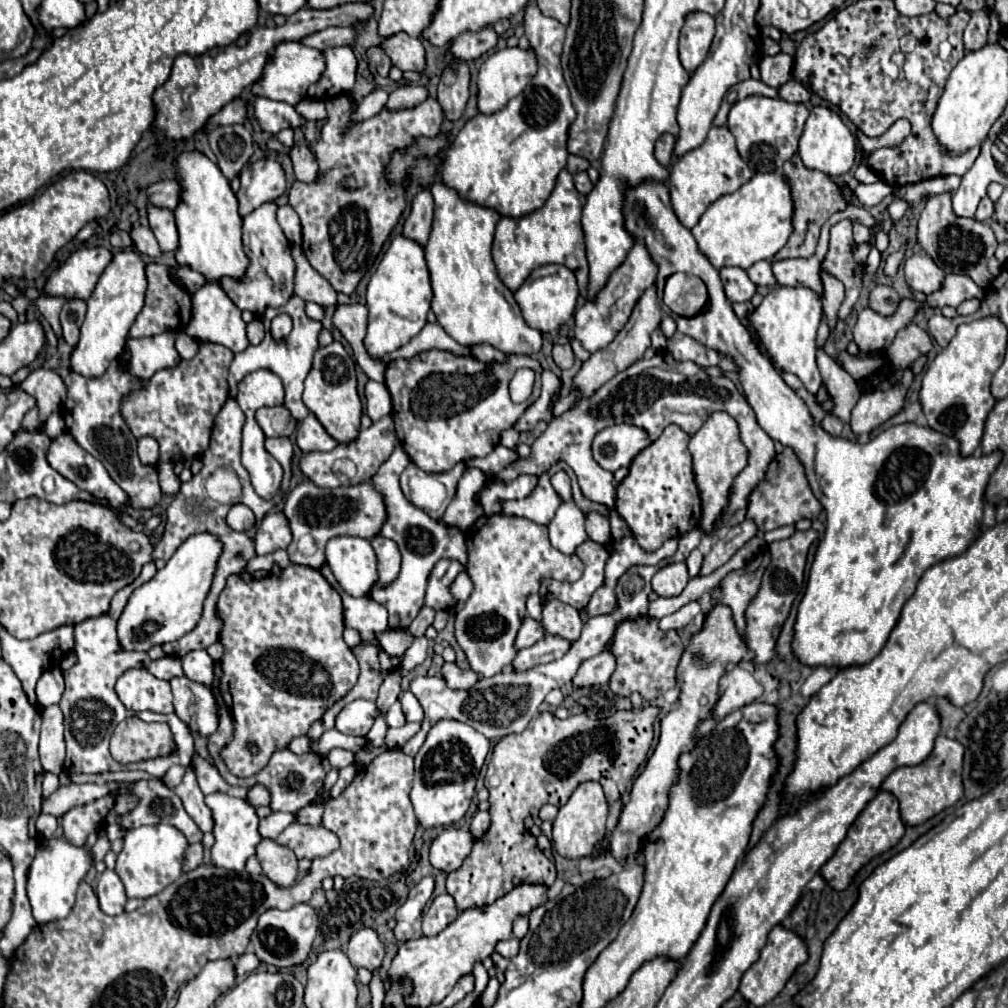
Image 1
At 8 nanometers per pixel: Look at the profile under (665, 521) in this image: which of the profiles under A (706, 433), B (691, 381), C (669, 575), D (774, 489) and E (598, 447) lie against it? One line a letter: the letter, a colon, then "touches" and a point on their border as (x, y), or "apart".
A: touches (695, 481)
B: touches (617, 513)
C: apart
D: apart
E: touches (638, 453)

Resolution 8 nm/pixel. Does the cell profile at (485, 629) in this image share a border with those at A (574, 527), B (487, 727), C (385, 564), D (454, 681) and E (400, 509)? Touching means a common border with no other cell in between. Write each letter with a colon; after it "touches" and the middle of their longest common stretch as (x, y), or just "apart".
A: touches (554, 546)
B: touches (495, 673)
C: apart
D: touches (475, 672)
E: touches (465, 548)

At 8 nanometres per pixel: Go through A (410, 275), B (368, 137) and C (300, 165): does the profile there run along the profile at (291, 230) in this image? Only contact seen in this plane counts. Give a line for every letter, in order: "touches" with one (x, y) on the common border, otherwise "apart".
A: apart
B: touches (299, 221)
C: apart

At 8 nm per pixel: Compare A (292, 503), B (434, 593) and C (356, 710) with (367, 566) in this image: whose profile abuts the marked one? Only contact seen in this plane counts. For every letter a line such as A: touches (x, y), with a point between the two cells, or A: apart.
A: touches (342, 535)
B: apart
C: apart

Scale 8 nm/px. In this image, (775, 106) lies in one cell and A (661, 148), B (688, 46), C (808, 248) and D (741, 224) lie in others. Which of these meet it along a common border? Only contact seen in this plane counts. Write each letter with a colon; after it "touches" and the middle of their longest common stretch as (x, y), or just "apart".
A: apart
B: apart
C: touches (787, 159)
D: touches (766, 172)

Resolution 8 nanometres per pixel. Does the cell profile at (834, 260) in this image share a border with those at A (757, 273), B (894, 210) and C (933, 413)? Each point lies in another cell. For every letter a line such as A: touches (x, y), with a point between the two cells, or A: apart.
A: apart
B: apart
C: apart

